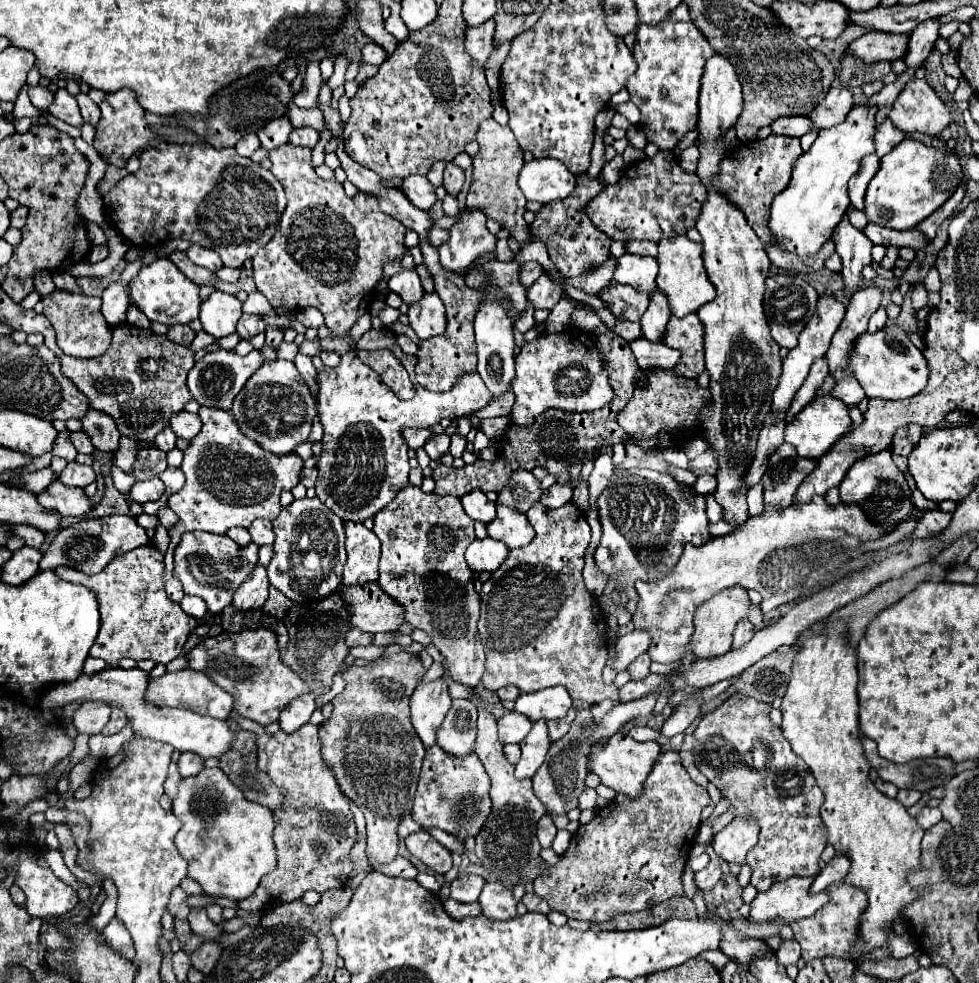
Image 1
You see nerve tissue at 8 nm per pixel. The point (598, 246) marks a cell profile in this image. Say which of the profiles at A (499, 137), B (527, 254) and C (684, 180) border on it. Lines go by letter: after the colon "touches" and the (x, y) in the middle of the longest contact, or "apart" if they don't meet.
A: touches (530, 232)
B: touches (548, 256)
C: touches (592, 220)

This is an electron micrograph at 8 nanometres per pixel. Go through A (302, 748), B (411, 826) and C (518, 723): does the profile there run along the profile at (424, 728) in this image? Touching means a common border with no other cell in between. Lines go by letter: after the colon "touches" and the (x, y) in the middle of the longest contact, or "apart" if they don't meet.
A: apart
B: apart
C: apart

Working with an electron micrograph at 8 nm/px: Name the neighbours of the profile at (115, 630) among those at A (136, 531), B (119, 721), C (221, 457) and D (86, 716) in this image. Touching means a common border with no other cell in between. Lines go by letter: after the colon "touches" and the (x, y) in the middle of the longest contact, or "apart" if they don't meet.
A: touches (104, 566)
B: apart
C: touches (163, 582)
D: apart

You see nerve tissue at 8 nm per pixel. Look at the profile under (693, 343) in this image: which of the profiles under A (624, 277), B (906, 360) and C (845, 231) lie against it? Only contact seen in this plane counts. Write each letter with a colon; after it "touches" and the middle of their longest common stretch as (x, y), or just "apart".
A: apart
B: apart
C: apart

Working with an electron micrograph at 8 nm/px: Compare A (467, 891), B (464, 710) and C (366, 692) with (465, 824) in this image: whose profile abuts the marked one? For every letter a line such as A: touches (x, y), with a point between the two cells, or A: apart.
A: apart
B: touches (448, 753)
C: touches (417, 781)

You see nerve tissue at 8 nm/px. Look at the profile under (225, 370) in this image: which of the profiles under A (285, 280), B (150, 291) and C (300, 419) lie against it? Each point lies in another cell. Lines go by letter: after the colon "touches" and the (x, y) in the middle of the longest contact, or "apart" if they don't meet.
A: apart
B: apart
C: touches (244, 385)

